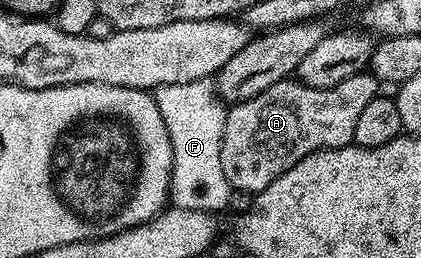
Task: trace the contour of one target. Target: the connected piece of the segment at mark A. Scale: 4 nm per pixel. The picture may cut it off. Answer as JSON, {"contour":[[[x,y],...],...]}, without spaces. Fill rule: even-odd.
{"contour":[[[363,70],[345,74],[345,78],[333,82],[333,86],[325,86],[324,88],[302,88],[300,84],[292,84],[290,82],[280,82],[278,84],[265,86],[265,90],[261,90],[261,94],[257,94],[257,98],[249,98],[249,102],[241,102],[235,108],[230,109],[223,117],[221,170],[225,170],[225,178],[236,188],[254,190],[261,186],[265,186],[265,182],[269,182],[277,174],[281,174],[281,170],[285,170],[285,166],[289,166],[289,162],[293,162],[298,156],[305,154],[305,150],[319,147],[322,144],[348,143],[353,137],[353,122],[357,122],[357,110],[361,110],[361,102],[365,102],[365,98],[369,98],[369,94],[375,91],[376,87],[376,81],[372,80],[371,77],[367,75],[366,71]]]}

